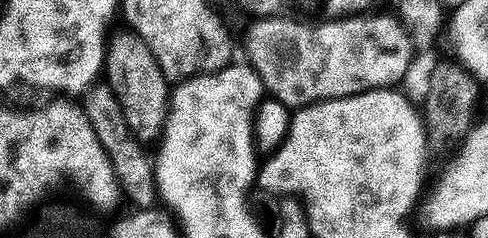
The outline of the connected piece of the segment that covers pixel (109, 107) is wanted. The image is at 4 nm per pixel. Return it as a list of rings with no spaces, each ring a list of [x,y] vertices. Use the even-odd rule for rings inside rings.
[[[100,80],[83,91],[82,109],[84,115],[90,120],[94,128],[94,136],[102,144],[110,164],[114,168],[117,180],[120,181],[120,193],[128,198],[153,198],[156,193],[156,171],[151,157],[144,155],[145,147],[132,135],[126,124],[126,116],[114,96],[114,92],[108,87],[107,81]]]

